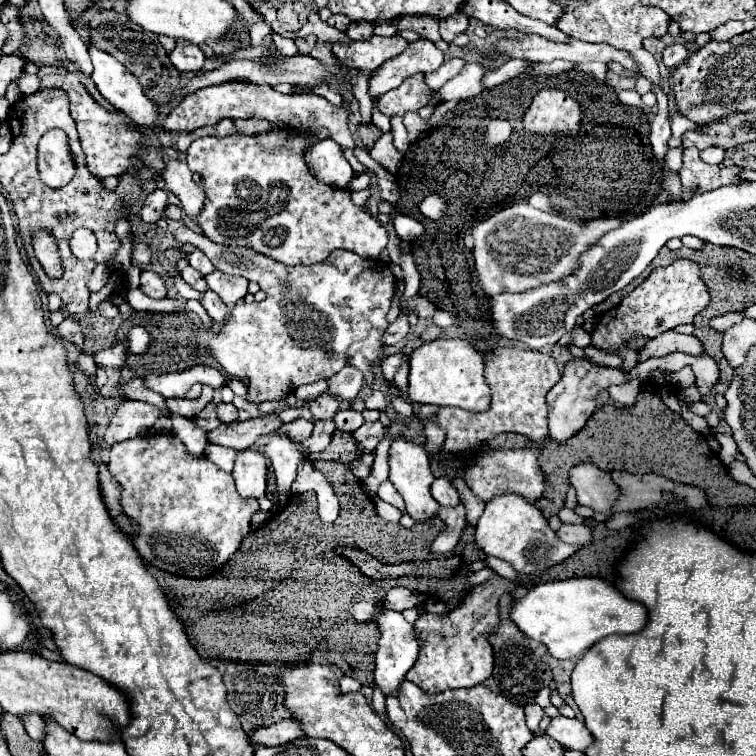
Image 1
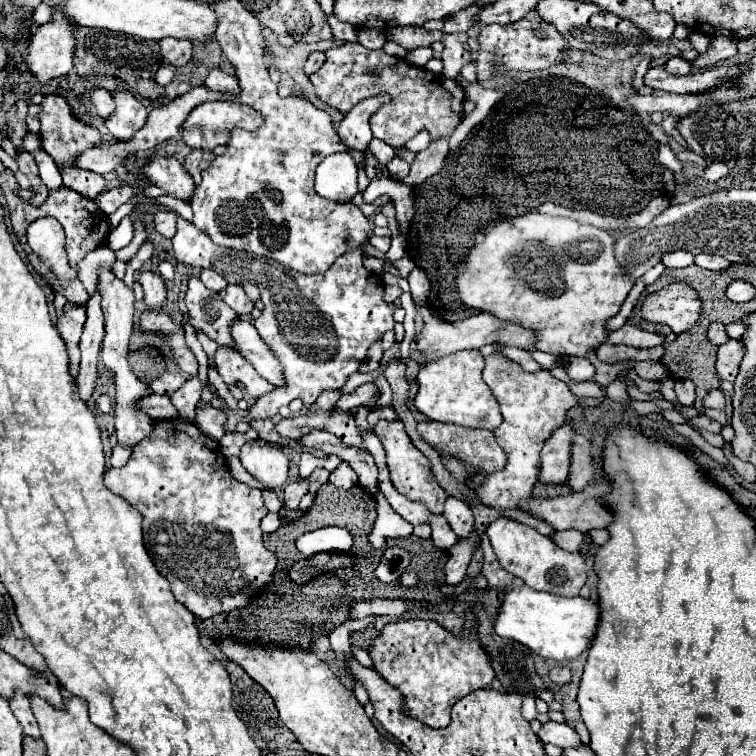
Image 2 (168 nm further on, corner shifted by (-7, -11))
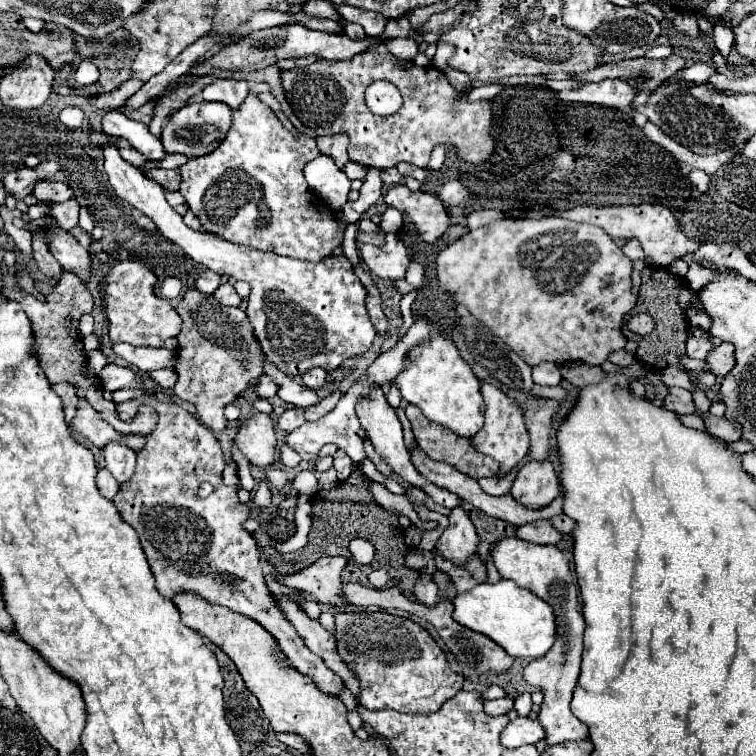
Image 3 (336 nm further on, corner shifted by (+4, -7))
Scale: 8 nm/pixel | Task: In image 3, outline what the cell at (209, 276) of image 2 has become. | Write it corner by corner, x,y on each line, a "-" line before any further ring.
204,271
198,281
196,281
196,289
198,291
204,291
204,293
212,293
216,291
216,287
220,285
220,275
218,273
212,273
212,271

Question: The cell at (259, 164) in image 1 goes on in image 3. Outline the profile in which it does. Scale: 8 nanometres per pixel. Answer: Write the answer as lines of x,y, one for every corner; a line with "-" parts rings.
248,95
234,111
226,139
208,155
180,167
180,193
206,233
230,243
272,251
300,261
322,261
342,245
344,225
332,209
310,193
302,169
320,155
316,139
290,133
260,95

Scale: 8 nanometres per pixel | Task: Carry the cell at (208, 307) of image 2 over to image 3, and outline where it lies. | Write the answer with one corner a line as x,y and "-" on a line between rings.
188,289
176,303
176,313
182,317
182,331
178,335
178,381
174,393
188,399
198,413
198,421
214,433
224,431
224,407
232,403
240,391
252,385
260,375
260,343
254,337
252,325
240,307
224,307
198,289

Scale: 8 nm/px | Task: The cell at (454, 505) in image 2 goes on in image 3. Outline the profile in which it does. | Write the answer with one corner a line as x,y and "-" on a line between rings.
454,507
450,511
450,525
444,529
436,545
440,553
454,563
464,563
472,553
476,553
478,535
462,507

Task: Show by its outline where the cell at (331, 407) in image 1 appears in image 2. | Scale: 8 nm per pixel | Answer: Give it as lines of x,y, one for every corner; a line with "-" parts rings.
323,391
323,395
319,395
319,399
315,401
315,407
319,411
329,411
331,413
339,397
341,397
341,391

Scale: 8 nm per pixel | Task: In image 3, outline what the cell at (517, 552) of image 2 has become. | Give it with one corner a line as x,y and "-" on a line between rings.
502,537
494,543
492,549
492,561
504,579
512,579
520,587
530,589
532,593
540,595
544,601
552,603
556,607
556,619
558,619
558,635
556,643
552,645
552,651
544,655
542,659
534,659
524,669
524,681
528,685
540,687
544,693
542,709
540,709
540,723
546,729
546,743
558,745
566,741
578,741
588,737
588,727
570,711
572,701
572,689
576,685
578,673
580,673
580,655
582,655
582,633
584,633
584,617
578,613
578,587
574,583
574,577
570,573
568,559
556,545
536,545
518,537

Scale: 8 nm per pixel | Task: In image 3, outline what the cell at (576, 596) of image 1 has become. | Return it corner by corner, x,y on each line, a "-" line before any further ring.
500,579
498,583
480,583
474,589
456,595
452,603
454,619
460,625
488,635
512,657
542,657
556,641
554,607
538,595
532,595
532,591
518,587
510,579

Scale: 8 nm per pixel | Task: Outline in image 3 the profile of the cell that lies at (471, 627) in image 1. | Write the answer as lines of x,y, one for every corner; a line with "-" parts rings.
336,613
334,637
340,657
352,667
352,671
362,681
362,691
358,701
366,709
394,709
412,715
434,713
444,705
446,699
462,691
464,675
450,669
446,653
440,651
430,633
410,619
396,617
390,613

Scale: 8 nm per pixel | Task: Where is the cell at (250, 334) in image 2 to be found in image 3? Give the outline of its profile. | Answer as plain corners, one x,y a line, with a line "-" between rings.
264,357
264,363
262,363
262,369
268,377
272,377
278,385
278,397
284,399
286,403
292,403
292,405
298,405
298,407
310,407
312,403
318,403
320,397
316,391
308,391
308,387
304,385
298,385
294,383
292,377
284,375
282,371
278,371
278,367
268,359

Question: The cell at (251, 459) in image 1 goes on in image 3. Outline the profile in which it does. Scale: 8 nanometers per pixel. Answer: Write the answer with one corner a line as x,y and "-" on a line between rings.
256,413
248,417
234,435
234,447
250,461
250,465
272,467
278,459
272,415

